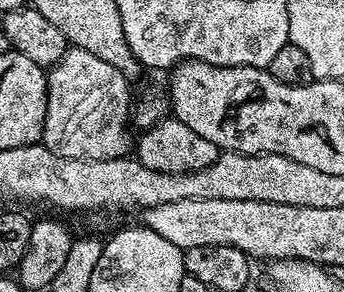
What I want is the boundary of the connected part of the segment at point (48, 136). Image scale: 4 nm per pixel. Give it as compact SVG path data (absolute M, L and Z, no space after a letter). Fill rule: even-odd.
M68 48L62 59L55 65L50 66L47 73L47 110L45 111L41 144L49 151L69 159L85 159L87 161L88 159L117 159L118 157L128 156L133 149L133 133L131 137L130 131L127 130L127 123L129 127L129 122L133 117L133 95L131 97L131 89L127 85L130 85L128 78L123 77L121 71L117 71L117 67L109 67L109 63L105 63L105 59L97 59L97 55L89 55L89 51L84 49Z

